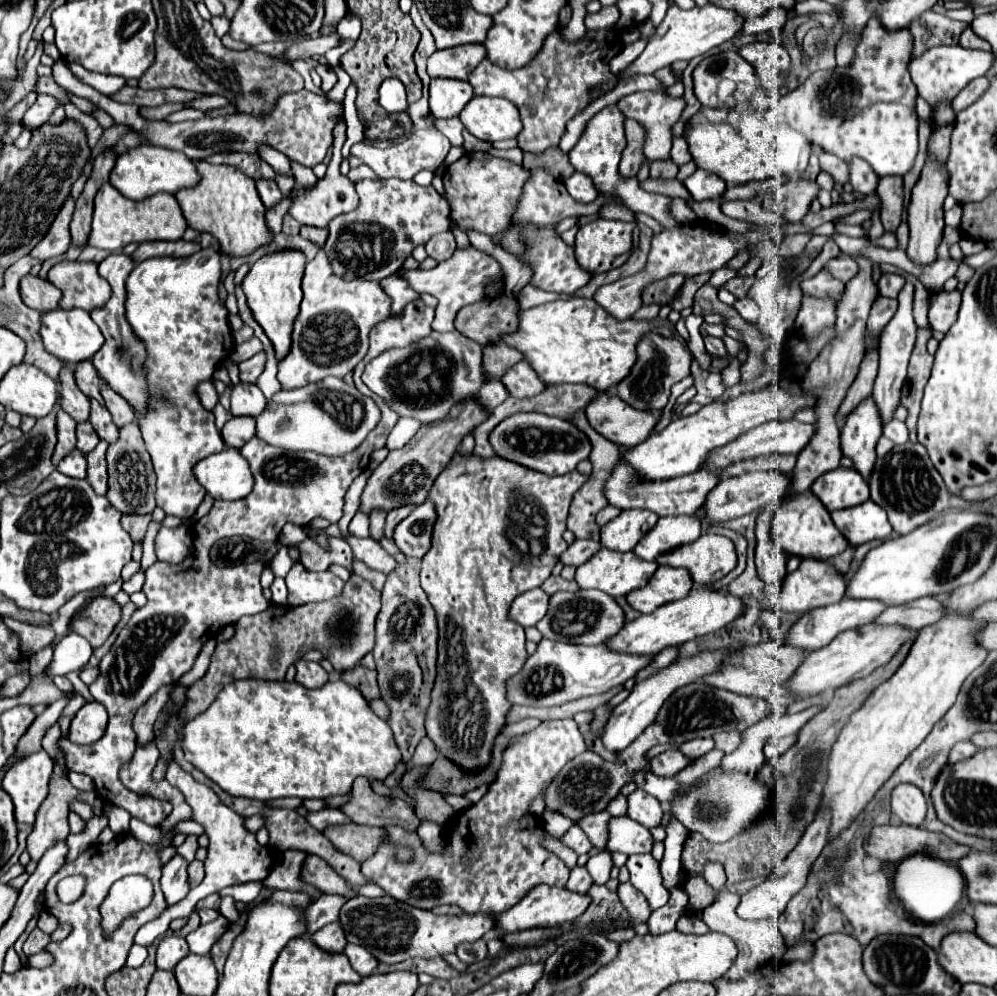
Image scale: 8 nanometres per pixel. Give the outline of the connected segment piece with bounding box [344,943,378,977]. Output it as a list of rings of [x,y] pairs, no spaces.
[[[348,943],[346,949],[344,949],[344,953],[346,953],[346,957],[350,959],[352,967],[354,967],[362,977],[372,975],[372,973],[376,971],[376,967],[378,967],[376,957],[370,955],[370,953],[368,953],[364,947],[360,947],[360,945],[352,945],[352,943]]]

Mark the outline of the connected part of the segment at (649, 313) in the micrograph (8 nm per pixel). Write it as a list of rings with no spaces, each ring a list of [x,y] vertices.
[[[650,303],[650,305],[642,305],[636,313],[634,313],[634,319],[654,319],[658,317],[658,311],[660,311],[660,303]]]

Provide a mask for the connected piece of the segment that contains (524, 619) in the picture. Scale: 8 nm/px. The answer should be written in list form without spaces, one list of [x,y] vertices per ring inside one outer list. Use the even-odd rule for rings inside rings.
[[[532,589],[528,593],[522,593],[512,601],[508,617],[520,623],[522,627],[532,627],[546,615],[548,599],[550,597],[542,589]]]

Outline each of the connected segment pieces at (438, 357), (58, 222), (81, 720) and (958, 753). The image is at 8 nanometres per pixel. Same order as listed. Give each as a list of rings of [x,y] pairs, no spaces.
[[[456,329],[448,333],[432,331],[428,339],[420,339],[412,347],[384,351],[384,355],[372,359],[362,381],[400,417],[418,419],[422,425],[434,423],[444,419],[454,403],[474,397],[482,387],[482,347]]]
[[[68,195],[68,199],[64,201],[64,207],[60,207],[60,211],[56,213],[56,219],[52,221],[52,227],[48,229],[44,239],[40,239],[40,243],[30,251],[32,257],[44,261],[48,257],[60,257],[68,249],[70,245],[68,223],[70,223],[72,211],[74,211],[74,199],[72,195]]]
[[[96,701],[86,703],[74,715],[68,739],[72,739],[72,743],[76,743],[76,745],[90,745],[104,735],[106,725],[108,725],[106,707],[96,703]]]
[[[970,741],[956,743],[956,745],[952,747],[952,751],[950,751],[950,763],[954,765],[954,763],[958,763],[958,761],[962,761],[962,759],[968,759],[968,757],[972,757],[976,751],[978,751],[978,747],[976,747],[974,743],[970,743]]]

